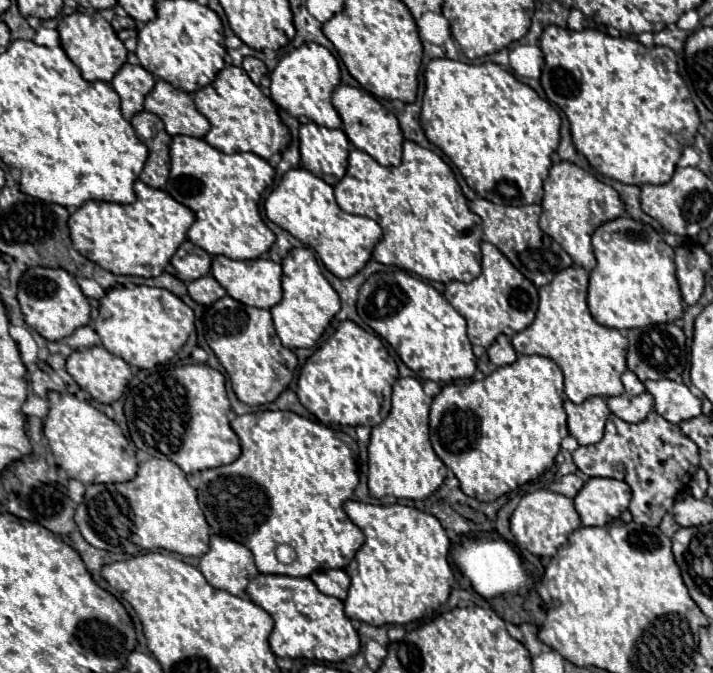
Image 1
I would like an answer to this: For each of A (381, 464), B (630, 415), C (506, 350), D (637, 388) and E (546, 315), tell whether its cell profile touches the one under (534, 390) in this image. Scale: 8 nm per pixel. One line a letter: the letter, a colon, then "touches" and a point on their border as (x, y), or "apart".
A: touches (431, 441)
B: apart
C: touches (509, 364)
D: apart
E: touches (553, 362)

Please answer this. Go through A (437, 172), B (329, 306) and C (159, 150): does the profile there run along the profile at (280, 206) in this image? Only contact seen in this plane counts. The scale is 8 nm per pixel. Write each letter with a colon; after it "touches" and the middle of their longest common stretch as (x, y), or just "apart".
A: touches (360, 215)
B: touches (313, 250)
C: apart

